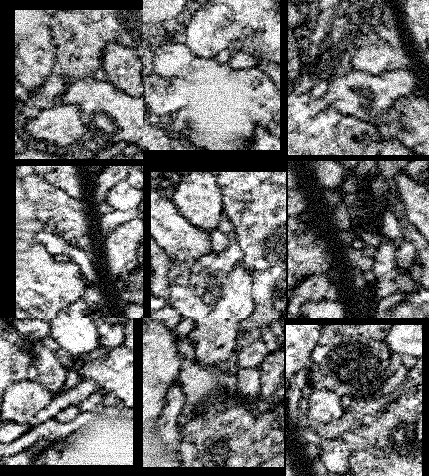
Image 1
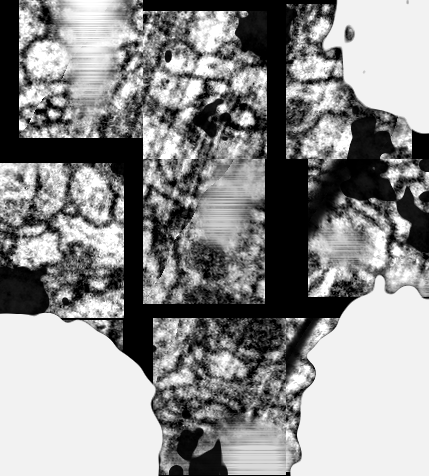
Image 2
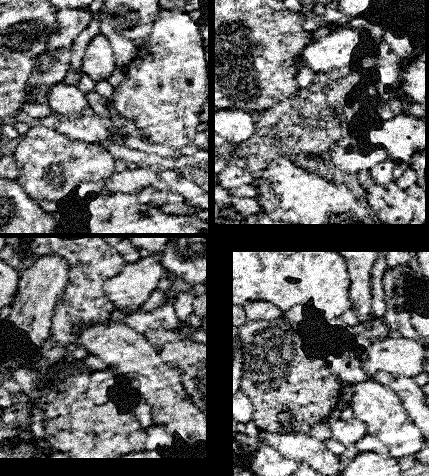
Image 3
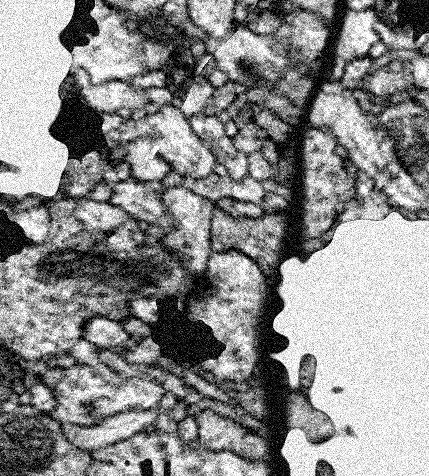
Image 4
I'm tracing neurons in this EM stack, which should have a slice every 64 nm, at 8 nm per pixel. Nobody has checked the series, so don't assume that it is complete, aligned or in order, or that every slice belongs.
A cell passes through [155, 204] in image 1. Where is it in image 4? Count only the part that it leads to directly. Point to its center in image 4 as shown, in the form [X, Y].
[257, 62]

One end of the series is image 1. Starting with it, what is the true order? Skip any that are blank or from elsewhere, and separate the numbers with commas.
1, 2, 3, 4

